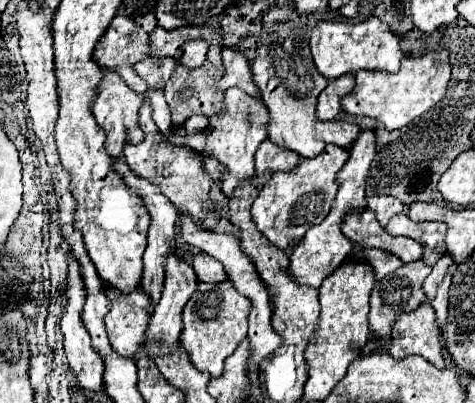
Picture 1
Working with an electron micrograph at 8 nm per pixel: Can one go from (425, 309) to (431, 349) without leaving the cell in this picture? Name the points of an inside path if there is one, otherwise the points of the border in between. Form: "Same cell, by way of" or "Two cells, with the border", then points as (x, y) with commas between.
Same cell, by way of (426, 329)

